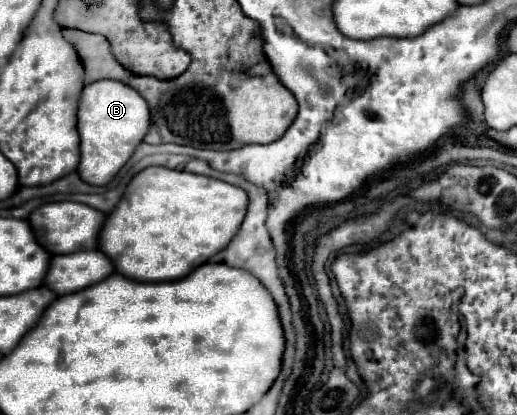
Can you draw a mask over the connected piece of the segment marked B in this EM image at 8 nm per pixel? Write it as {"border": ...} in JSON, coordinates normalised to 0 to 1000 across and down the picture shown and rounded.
{"border":[[[186,195],[166,205],[151,253],[155,427],[174,446],[209,446],[251,388],[290,311],[290,258],[263,214],[232,195]]]}

